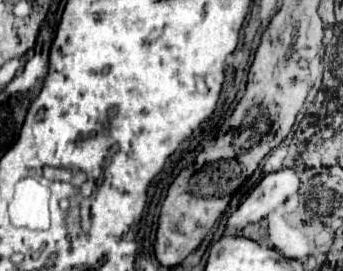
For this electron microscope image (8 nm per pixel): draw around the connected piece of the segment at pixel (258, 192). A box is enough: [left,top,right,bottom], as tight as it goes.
[230,169,298,227]

